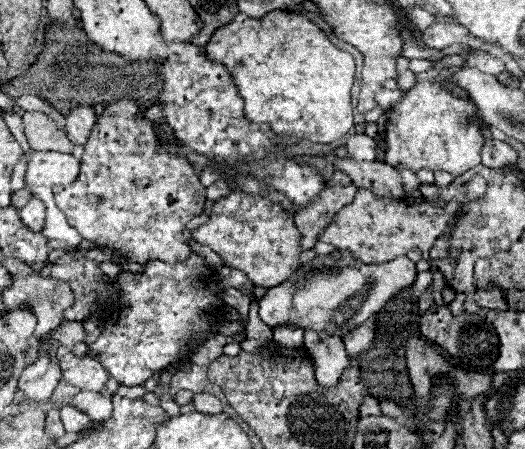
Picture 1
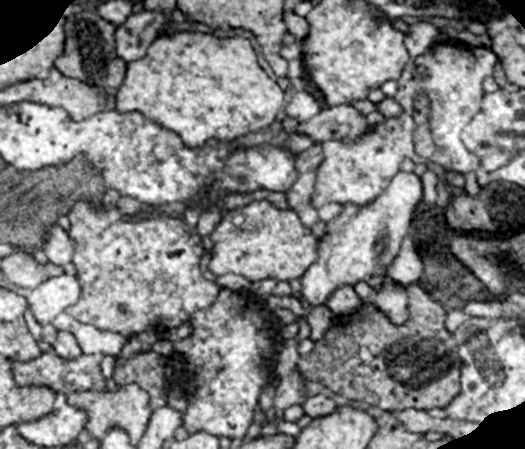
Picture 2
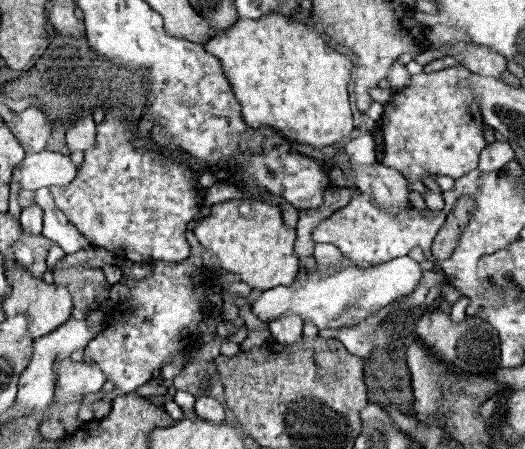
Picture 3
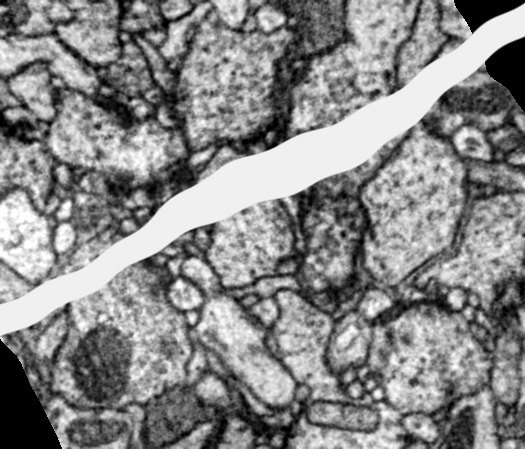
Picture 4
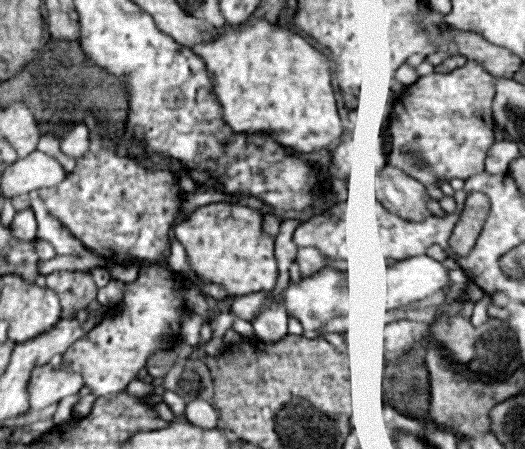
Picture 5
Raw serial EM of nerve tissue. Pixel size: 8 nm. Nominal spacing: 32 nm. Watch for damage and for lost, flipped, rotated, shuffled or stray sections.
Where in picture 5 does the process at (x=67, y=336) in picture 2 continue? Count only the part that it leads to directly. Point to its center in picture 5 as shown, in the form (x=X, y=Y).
(x=24, y=226)

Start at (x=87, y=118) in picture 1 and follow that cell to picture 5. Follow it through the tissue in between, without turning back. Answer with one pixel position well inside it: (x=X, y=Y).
(x=76, y=144)

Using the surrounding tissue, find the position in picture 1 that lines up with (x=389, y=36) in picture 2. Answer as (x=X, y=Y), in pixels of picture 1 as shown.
(x=472, y=137)

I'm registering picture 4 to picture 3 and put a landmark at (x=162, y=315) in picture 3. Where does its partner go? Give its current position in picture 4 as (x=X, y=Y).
(x=133, y=152)

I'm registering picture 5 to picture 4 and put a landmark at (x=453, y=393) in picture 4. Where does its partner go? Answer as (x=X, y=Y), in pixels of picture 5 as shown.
(x=484, y=113)

